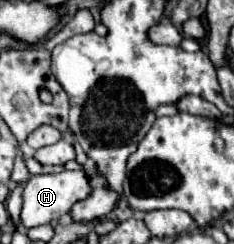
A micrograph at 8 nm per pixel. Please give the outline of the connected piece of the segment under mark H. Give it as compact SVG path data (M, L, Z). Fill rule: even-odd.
M83 169L79 171L63 171L57 175L33 175L25 189L23 189L23 211L21 211L21 223L23 227L39 227L57 221L61 215L69 213L71 207L79 201L85 199L91 193L87 175Z

